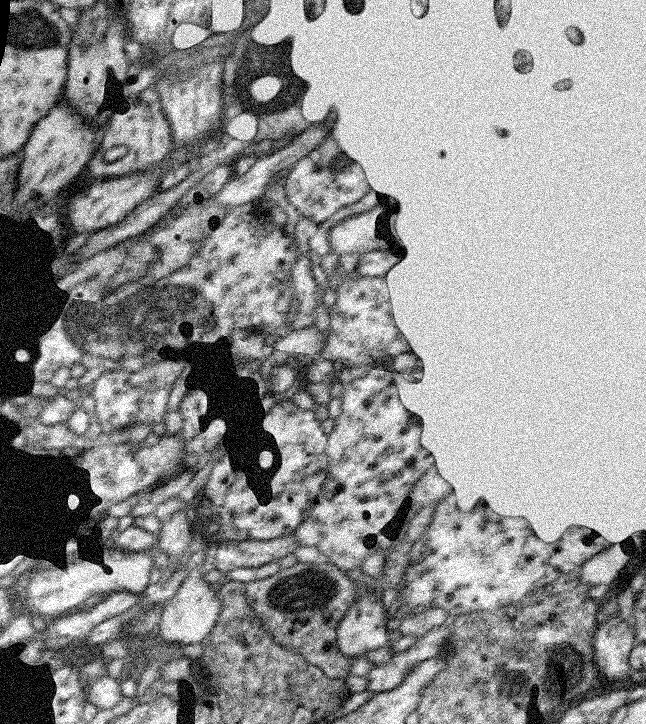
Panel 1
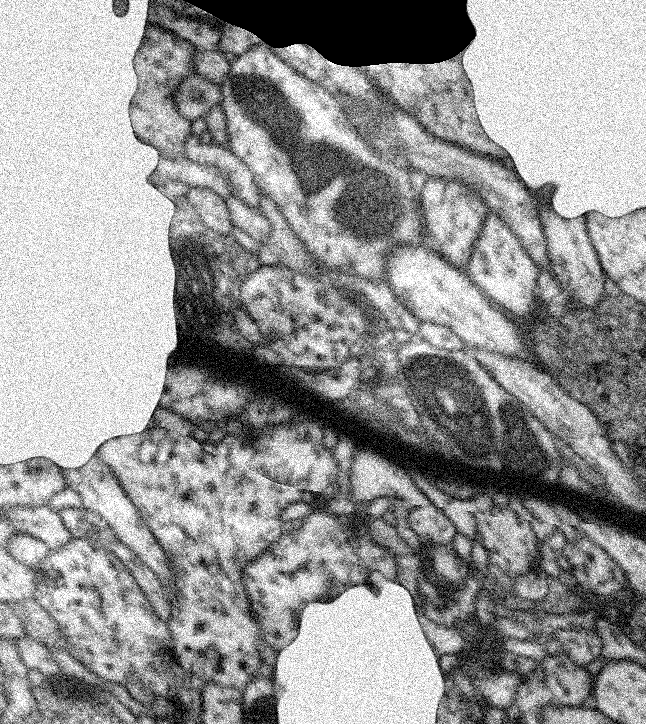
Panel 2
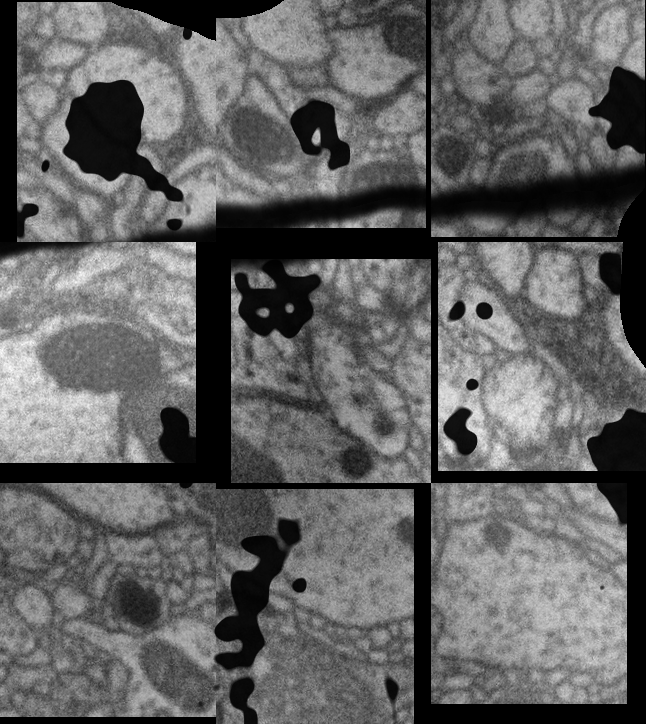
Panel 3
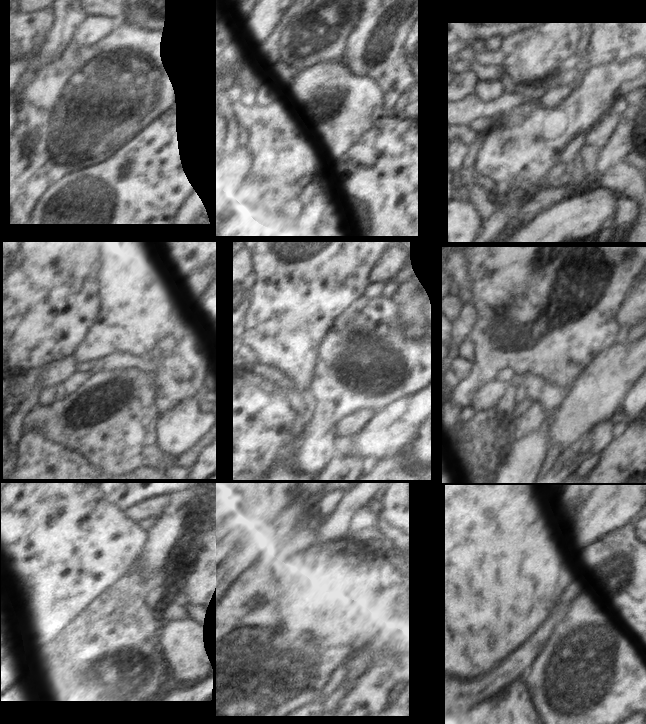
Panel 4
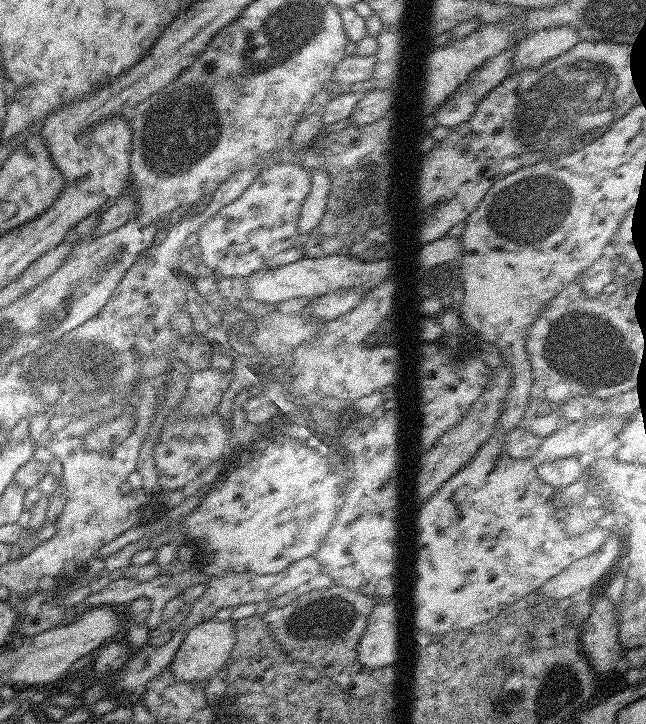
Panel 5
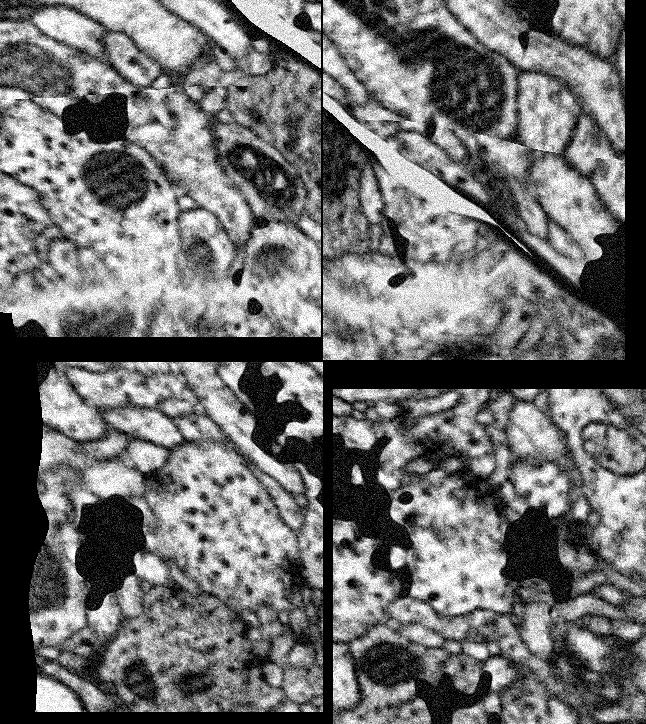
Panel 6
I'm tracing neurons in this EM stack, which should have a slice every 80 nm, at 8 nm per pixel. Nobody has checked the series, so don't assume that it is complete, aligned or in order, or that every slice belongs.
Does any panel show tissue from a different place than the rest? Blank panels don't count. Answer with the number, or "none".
3

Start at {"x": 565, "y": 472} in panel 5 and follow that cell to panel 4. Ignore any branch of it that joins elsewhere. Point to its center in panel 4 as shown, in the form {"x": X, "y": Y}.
{"x": 340, "y": 472}

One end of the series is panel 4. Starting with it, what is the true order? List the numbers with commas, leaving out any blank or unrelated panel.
4, 1, 5, 6, 2

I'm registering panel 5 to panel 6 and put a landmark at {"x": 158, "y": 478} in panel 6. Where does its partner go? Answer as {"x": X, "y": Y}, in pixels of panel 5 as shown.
{"x": 550, "y": 499}

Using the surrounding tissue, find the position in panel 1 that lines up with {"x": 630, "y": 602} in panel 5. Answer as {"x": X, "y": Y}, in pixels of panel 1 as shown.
{"x": 644, "y": 600}

